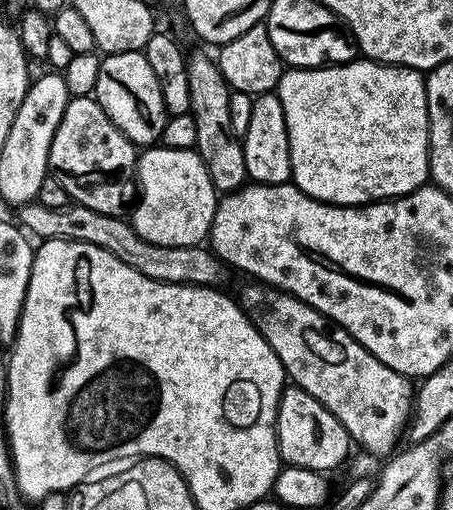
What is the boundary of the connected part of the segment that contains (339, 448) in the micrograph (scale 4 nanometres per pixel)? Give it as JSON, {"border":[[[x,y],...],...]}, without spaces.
{"border":[[[288,384],[279,400],[279,410],[275,420],[275,444],[279,447],[279,456],[286,464],[328,471],[335,469],[353,449],[353,442],[345,427],[330,411],[309,391],[300,389],[298,385]]]}

